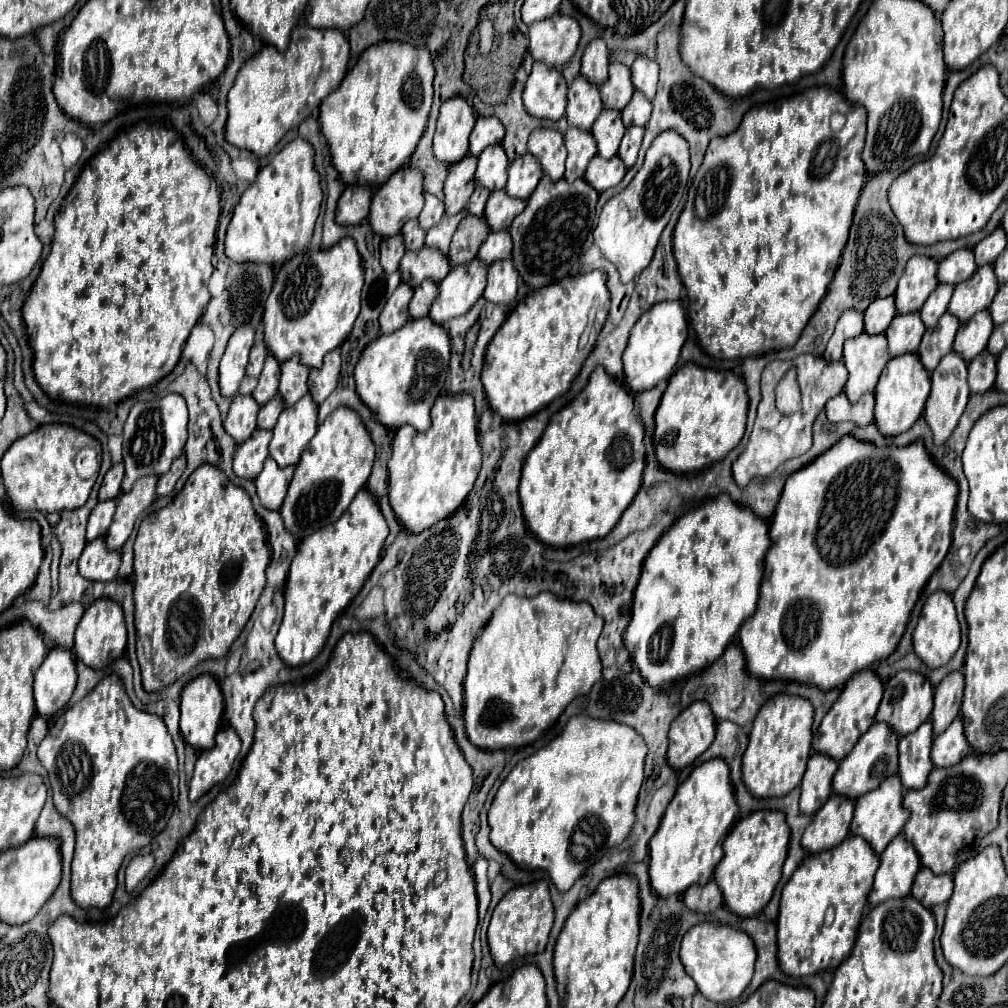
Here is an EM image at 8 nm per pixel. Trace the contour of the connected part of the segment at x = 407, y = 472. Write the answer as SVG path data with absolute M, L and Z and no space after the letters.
M440 396L440 400L432 406L432 426L426 432L416 432L412 426L402 426L394 436L392 458L388 460L388 500L396 518L410 534L420 534L436 522L452 516L452 512L462 506L472 490L480 472L480 462L482 448L478 444L478 418L472 396Z

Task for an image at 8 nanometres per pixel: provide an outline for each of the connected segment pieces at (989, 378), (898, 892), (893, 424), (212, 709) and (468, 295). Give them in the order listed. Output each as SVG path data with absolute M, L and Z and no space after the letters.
M982 352L968 364L968 384L974 394L984 394L996 380L996 356Z
M898 834L880 854L880 868L874 876L872 892L868 892L868 904L876 906L890 898L908 896L918 870L920 858L914 846L902 834Z
M904 354L892 358L876 386L876 426L884 436L898 436L906 432L924 412L926 398L930 394L930 374L922 366L916 354Z
M202 674L188 682L182 690L180 710L180 730L184 740L196 750L212 748L224 712L224 696L218 680L210 674Z
M476 258L470 264L452 268L452 278L448 272L438 284L438 296L432 304L430 318L444 324L450 318L466 314L486 288L486 270L486 264Z

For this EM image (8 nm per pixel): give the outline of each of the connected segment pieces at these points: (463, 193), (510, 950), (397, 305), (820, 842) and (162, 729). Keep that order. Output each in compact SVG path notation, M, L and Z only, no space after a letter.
M466 156L458 164L452 164L448 170L448 178L444 182L444 202L446 202L446 216L454 216L464 210L472 192L474 192L474 172L476 172L476 158Z
M544 880L512 888L498 902L488 926L488 944L490 944L494 964L498 968L504 968L506 964L510 964L520 956L544 952L552 922L554 922L554 908L550 902L548 884Z
M400 284L394 290L394 294L388 298L388 302L378 318L382 334L392 334L408 322L408 318L410 318L408 304L412 300L412 294L414 294L414 288L410 284Z
M832 794L830 800L814 814L812 824L804 830L802 848L810 854L824 852L840 844L850 830L854 802L846 796Z
M112 674L112 676L106 676L84 700L74 704L70 710L64 710L56 718L56 722L52 724L52 728L48 732L48 740L44 740L40 744L40 748L38 748L38 760L48 770L50 786L52 786L52 792L54 792L54 806L56 806L56 810L62 816L66 816L72 822L74 830L76 830L76 852L74 852L74 860L72 860L72 886L70 886L72 900L78 906L82 906L82 908L106 908L112 902L112 896L114 896L114 890L116 890L116 876L118 876L118 870L122 866L122 860L130 852L148 846L164 830L164 826L168 824L168 820L172 816L172 810L176 806L176 800L178 800L178 770L176 770L176 752L174 752L172 736L168 734L168 728L166 728L164 720L160 720L160 716L146 714L146 712L138 710L130 702L128 694L124 692L122 680Z

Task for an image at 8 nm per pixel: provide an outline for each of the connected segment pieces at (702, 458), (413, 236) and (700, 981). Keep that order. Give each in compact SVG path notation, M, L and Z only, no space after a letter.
M692 362L684 364L668 380L668 388L654 414L654 452L660 466L672 474L688 474L722 460L742 440L746 412L746 384L738 376L700 368Z
M408 220L402 228L402 238L406 244L406 250L420 250L424 246L424 236L426 232L418 226L418 220Z
M704 922L696 924L694 928L688 930L688 934L684 934L680 960L688 976L696 982L698 992L704 994L704 998L714 1002L726 1002L726 1000L736 1000L750 984L756 962L756 948L746 932L734 930L730 926Z

